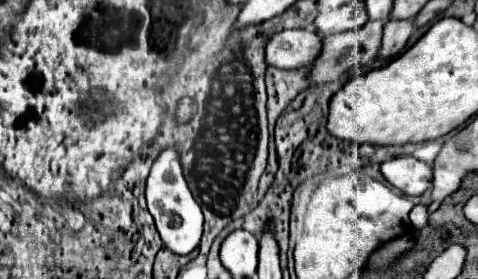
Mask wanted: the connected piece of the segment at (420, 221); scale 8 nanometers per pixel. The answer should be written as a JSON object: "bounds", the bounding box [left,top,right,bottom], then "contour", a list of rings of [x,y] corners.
{"bounds":[409,204,429,228],"contour":[[[421,204],[414,206],[409,213],[409,219],[414,228],[423,228],[429,219],[428,207]]]}

